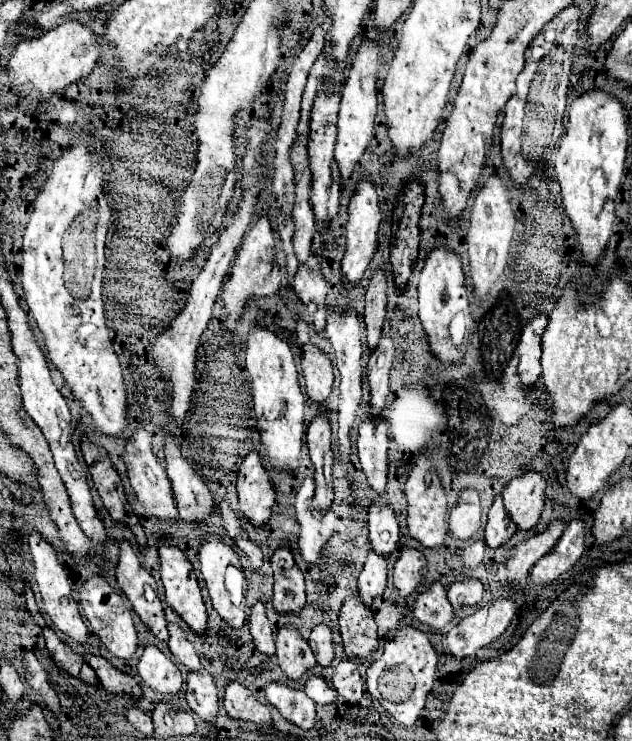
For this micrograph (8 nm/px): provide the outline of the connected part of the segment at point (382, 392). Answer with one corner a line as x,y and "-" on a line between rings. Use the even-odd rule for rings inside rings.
391,337
383,339
375,351
371,353
369,365
367,365
367,379
371,387
371,407
373,407
373,417
381,415
385,407
385,397
389,393
389,369
395,359
395,343

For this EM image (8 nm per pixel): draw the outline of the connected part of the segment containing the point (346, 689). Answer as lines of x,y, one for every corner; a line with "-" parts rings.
343,659
337,663
333,671
333,687
339,695
343,695
349,703
357,703
363,695
363,681
357,669
357,663
353,659

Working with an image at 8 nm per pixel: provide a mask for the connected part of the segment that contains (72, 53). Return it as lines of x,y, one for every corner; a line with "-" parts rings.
67,19
65,23
57,25
55,29
45,31
41,37
23,39
13,55
7,61
11,91
19,99
37,99
43,101
53,93
61,93
69,83
89,75
101,59
101,43
99,37
91,31
87,23
77,19

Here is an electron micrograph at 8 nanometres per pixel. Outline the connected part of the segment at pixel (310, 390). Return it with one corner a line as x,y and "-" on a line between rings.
297,319
297,339
301,347
301,371
305,377
307,395
315,403
323,403
329,397
333,385
331,357
309,343
309,327
303,319

